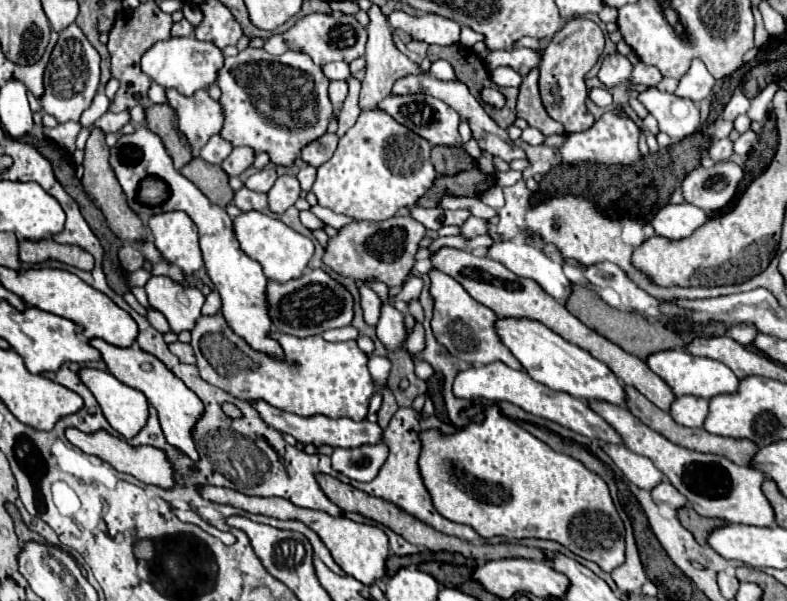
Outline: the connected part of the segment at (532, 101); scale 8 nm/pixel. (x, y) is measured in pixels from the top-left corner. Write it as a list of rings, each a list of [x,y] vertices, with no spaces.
[[[533,68],[527,78],[523,78],[519,86],[519,100],[517,100],[517,118],[523,118],[529,126],[541,130],[545,136],[547,134],[563,134],[563,124],[555,122],[543,108],[541,98],[539,98],[539,70]]]

